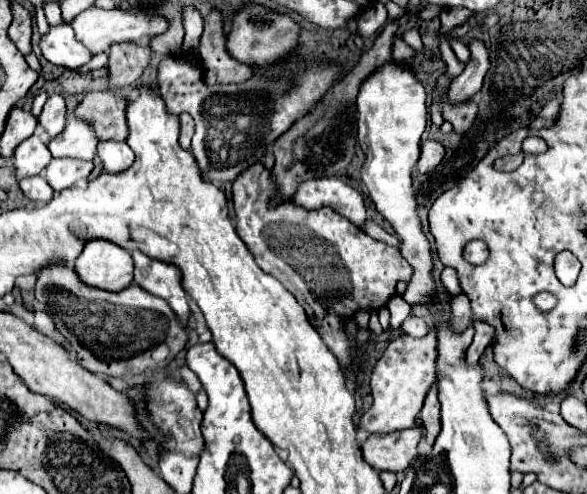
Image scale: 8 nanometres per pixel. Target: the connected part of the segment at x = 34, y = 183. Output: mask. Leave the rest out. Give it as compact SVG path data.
M42 175L38 177L26 177L20 181L20 189L22 193L36 205L48 203L54 197L54 191L50 189L50 185L46 183L46 179Z

